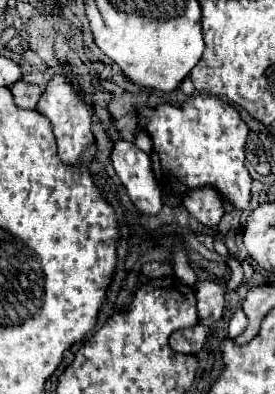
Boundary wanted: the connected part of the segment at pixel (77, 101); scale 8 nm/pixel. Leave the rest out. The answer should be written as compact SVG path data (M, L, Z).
M59 62L59 74L51 76L47 82L45 92L41 94L37 102L37 112L43 114L53 128L53 136L57 140L59 148L59 158L67 166L79 166L81 164L81 154L95 144L95 134L93 134L93 106L89 106L83 100L83 86L73 74L73 66L69 62Z

